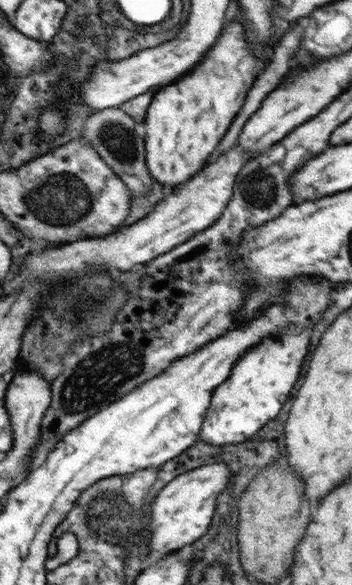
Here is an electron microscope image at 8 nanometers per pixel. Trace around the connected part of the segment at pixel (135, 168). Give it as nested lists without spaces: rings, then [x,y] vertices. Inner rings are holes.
[[[119,106],[96,110],[81,126],[80,137],[88,141],[102,159],[115,171],[131,191],[132,199],[143,197],[151,188],[151,177],[147,174],[146,131],[144,124],[133,121]]]

